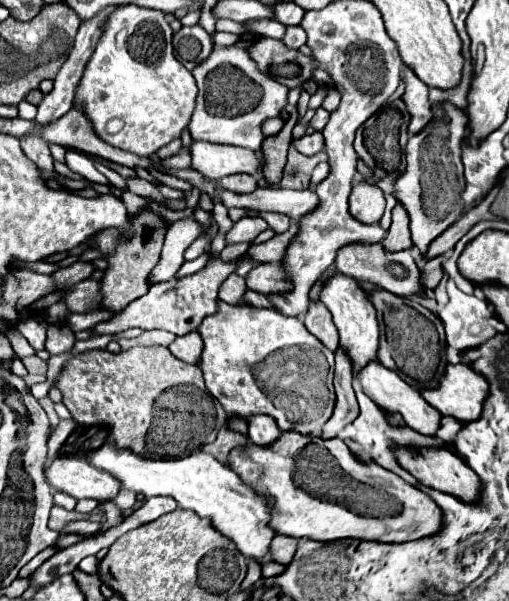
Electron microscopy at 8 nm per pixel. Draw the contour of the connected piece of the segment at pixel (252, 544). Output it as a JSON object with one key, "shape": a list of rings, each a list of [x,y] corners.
{"shape":[[[107,441],[101,449],[81,457],[87,457],[97,469],[115,475],[121,481],[123,489],[133,489],[137,493],[143,493],[145,497],[167,495],[173,497],[181,509],[191,509],[199,517],[213,519],[213,527],[225,537],[229,537],[247,559],[253,559],[259,565],[271,561],[269,545],[279,533],[269,525],[269,499],[265,499],[265,495],[259,495],[251,485],[241,481],[241,477],[237,477],[233,469],[217,461],[213,455],[193,451],[189,457],[183,459],[143,459],[127,449],[117,451],[115,445]]]}

